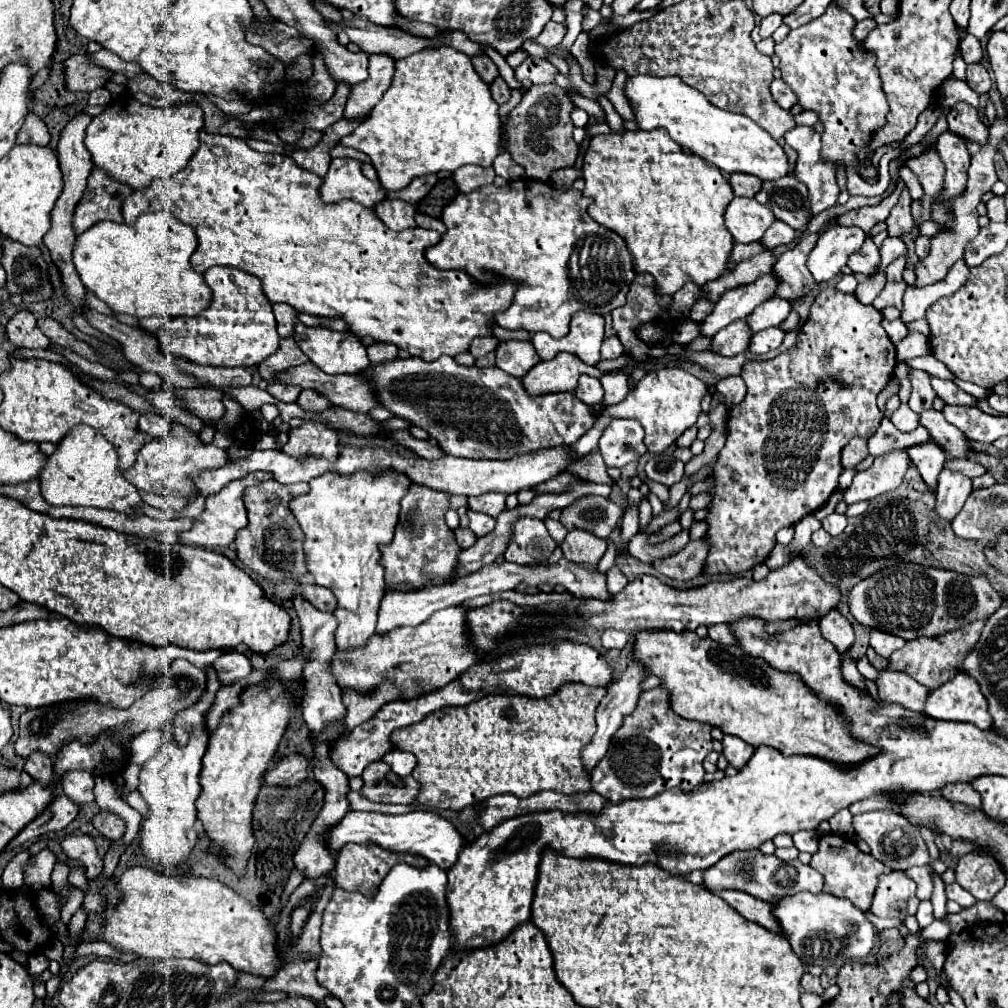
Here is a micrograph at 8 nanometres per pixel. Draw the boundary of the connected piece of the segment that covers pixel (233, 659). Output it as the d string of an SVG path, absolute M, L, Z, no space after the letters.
M229 650L227 654L223 654L213 664L213 668L217 670L221 684L233 684L239 678L247 678L247 674L251 674L253 670L249 656L239 650Z

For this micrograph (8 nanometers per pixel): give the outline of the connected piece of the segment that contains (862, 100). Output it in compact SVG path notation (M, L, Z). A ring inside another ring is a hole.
M829 4L823 16L807 26L799 26L789 32L789 36L775 46L775 54L781 60L781 72L785 84L795 92L797 104L803 110L813 110L819 114L823 124L823 160L831 162L835 168L847 170L849 166L861 174L865 180L877 178L877 168L873 166L875 150L869 150L871 134L887 122L887 96L883 94L879 82L879 70L875 70L875 56L871 50L863 50L863 44L853 36L855 18ZM865 150L867 158L859 162L859 152Z

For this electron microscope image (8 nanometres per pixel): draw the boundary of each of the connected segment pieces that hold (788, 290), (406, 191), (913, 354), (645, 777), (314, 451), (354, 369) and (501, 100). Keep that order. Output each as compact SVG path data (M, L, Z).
M815 234L805 236L793 250L785 252L779 262L775 264L775 274L779 276L781 284L777 288L777 296L787 300L797 300L799 296L809 294L817 282L811 282L811 272L807 270L807 254L815 246Z
M435 174L425 176L425 178L415 178L407 188L397 190L397 192L389 192L387 198L399 198L399 200L417 204L419 200L423 200L429 194L429 190L435 186L435 182L437 182L437 176Z
M909 332L909 336L897 344L897 358L917 358L925 356L927 352L929 352L929 340L919 332Z
M663 688L647 690L639 696L639 706L623 722L623 726L611 738L607 758L591 772L591 788L603 794L613 804L627 798L651 798L669 788L681 788L691 792L703 782L703 760L713 750L707 724L695 720L683 720L677 716Z
M305 422L289 430L289 442L281 450L295 458L323 458L335 462L339 456L339 438L321 422Z
M295 326L295 342L309 360L327 374L357 374L371 362L365 346L351 332L337 332L323 326Z
M497 76L495 82L491 84L491 94L493 94L497 104L505 104L509 100L509 96L511 96L511 88L509 88L509 84L501 76Z

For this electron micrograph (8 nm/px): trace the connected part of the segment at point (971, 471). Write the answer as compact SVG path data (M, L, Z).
M947 460L943 468L961 472L961 474L967 476L967 478L975 478L975 476L981 476L981 474L987 472L985 466L981 466L979 462L973 462L973 460Z

